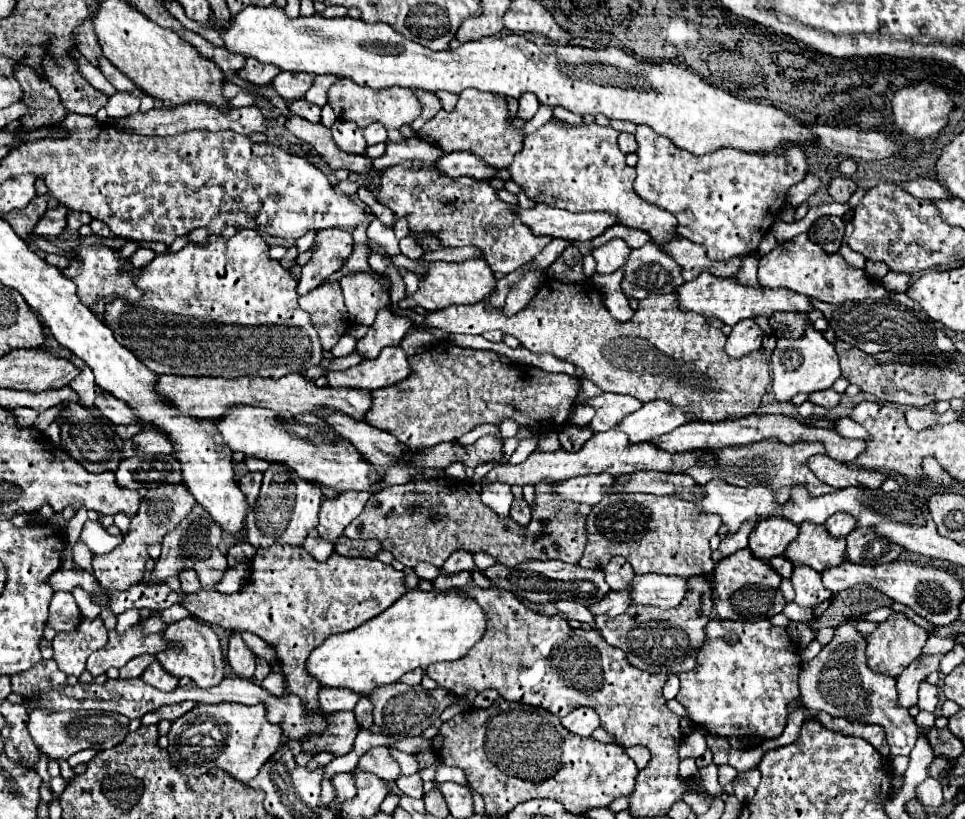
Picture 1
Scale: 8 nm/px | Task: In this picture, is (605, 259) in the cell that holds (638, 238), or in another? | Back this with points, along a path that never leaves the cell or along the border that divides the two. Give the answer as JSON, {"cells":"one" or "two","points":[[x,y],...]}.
{"cells":"two","points":[[592,250],[595,250],[596,248],[603,246],[604,244],[606,244],[606,242],[612,240],[612,238],[622,238],[633,250]]}

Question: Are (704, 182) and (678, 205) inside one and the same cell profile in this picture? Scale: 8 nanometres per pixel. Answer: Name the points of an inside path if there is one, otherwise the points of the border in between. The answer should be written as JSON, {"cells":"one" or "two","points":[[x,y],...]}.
{"cells":"one","points":[[692,196]]}

